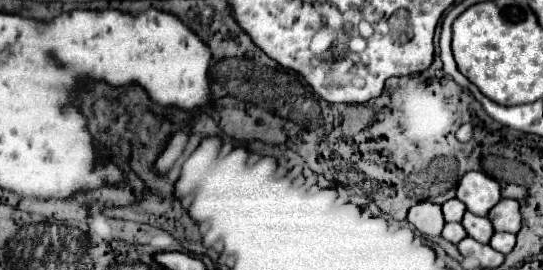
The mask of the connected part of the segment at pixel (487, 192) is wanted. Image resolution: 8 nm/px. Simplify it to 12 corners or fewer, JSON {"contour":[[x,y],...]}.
{"contour":[[467,172],[457,198],[477,216],[487,216],[501,186],[485,172]]}

